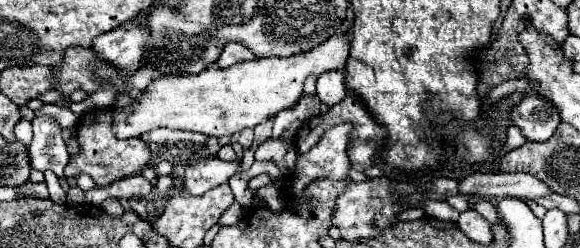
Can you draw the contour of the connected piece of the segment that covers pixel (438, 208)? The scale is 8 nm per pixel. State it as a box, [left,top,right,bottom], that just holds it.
[420,200,460,222]

